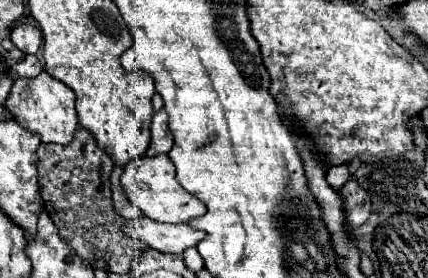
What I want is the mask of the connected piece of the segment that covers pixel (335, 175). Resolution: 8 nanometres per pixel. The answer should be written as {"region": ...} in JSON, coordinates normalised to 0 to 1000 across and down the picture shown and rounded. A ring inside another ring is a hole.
{"region":[[[792,590],[792,597],[773,597],[764,612],[764,655],[792,683],[811,647],[820,640],[820,619],[815,619],[815,590]]]}

